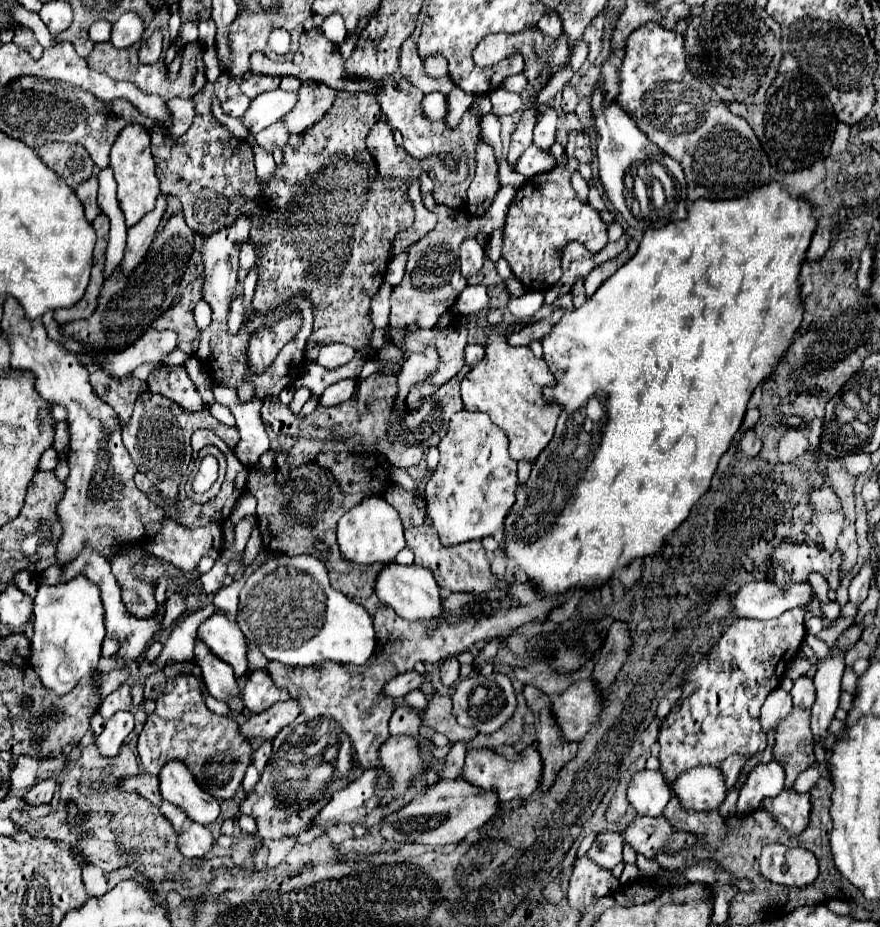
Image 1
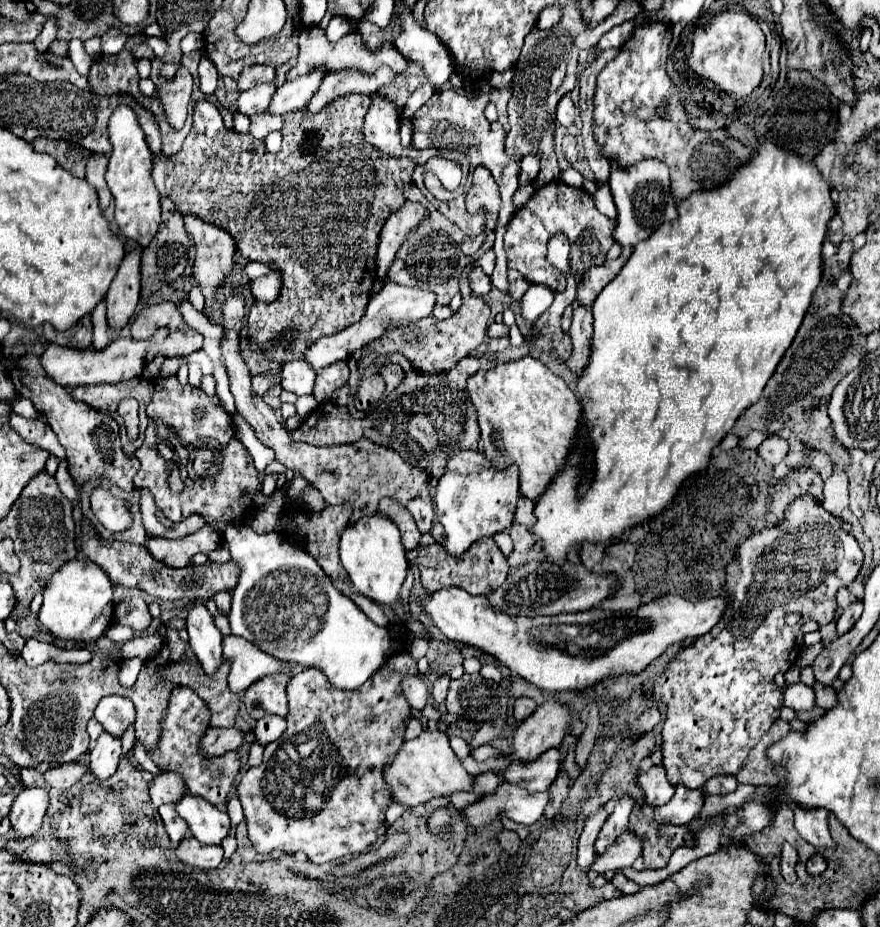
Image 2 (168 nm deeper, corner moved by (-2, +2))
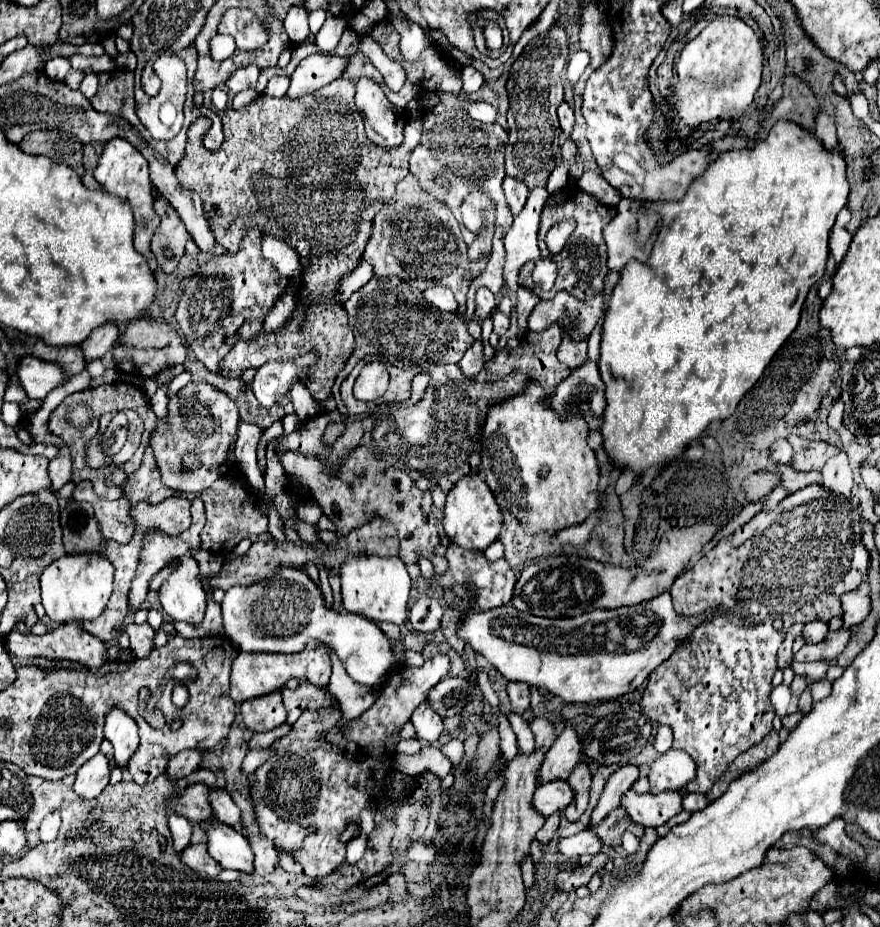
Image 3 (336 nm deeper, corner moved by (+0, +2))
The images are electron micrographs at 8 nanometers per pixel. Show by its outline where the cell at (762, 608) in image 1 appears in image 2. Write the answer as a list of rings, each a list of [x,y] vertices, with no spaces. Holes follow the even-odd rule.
[[[443,587],[437,591],[425,591],[425,595],[417,595],[411,589],[411,597],[419,603],[425,615],[441,629],[441,633],[451,641],[463,641],[467,645],[475,645],[487,653],[491,653],[499,663],[507,665],[509,671],[521,675],[533,685],[553,693],[567,689],[587,689],[595,687],[607,677],[621,673],[639,673],[643,671],[655,657],[659,657],[671,643],[695,639],[699,635],[709,633],[719,617],[727,611],[727,601],[723,597],[701,599],[701,601],[685,601],[677,595],[663,595],[653,603],[641,605],[629,613],[611,613],[611,611],[583,611],[583,613],[561,613],[555,617],[509,617],[497,607],[489,605],[487,597],[473,597],[459,587]]]

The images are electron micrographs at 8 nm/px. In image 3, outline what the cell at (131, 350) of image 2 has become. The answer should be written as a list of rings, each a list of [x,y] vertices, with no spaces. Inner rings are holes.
[[[29,355],[17,361],[15,373],[19,379],[19,387],[29,399],[45,399],[49,391],[65,383],[65,373],[57,365],[37,361]]]

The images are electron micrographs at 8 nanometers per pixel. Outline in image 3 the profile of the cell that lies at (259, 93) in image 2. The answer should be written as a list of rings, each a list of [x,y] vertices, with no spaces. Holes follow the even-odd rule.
[[[275,75],[269,79],[265,93],[273,95],[273,97],[283,97],[287,93],[287,89],[289,89],[289,77],[287,75]]]

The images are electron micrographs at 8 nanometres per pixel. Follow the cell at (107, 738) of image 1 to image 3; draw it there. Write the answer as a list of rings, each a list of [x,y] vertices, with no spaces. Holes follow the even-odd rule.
[[[97,753],[85,765],[81,765],[73,789],[81,799],[91,801],[99,797],[107,785],[109,785],[109,763],[103,753]]]

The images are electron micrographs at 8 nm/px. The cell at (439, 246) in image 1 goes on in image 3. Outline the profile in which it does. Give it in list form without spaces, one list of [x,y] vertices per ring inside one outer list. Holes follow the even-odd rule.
[[[407,175],[397,183],[395,195],[381,207],[373,217],[373,233],[363,251],[363,261],[367,261],[377,277],[399,275],[415,289],[427,289],[433,285],[445,285],[455,291],[455,297],[465,305],[467,289],[471,281],[483,273],[487,261],[471,263],[467,259],[467,245],[461,237],[461,229],[449,207],[439,201],[433,193],[419,187],[417,177]],[[421,265],[431,265],[439,273],[419,273]],[[483,265],[483,269],[481,269]]]

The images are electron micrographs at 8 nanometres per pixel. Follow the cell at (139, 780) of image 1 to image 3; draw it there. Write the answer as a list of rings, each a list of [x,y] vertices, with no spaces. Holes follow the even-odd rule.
[[[203,783],[189,785],[185,793],[181,793],[177,799],[169,801],[169,809],[177,811],[179,815],[187,817],[193,823],[203,823],[213,819],[213,809],[209,805],[209,793],[211,789]]]

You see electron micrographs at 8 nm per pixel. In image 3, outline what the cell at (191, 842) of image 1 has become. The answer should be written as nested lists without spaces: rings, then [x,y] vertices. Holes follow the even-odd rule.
[[[203,843],[199,845],[189,845],[183,853],[181,853],[181,861],[185,865],[189,865],[193,871],[197,873],[205,873],[207,877],[217,877],[221,873],[221,865],[217,865],[217,861],[213,861],[213,857],[209,857],[207,849]]]

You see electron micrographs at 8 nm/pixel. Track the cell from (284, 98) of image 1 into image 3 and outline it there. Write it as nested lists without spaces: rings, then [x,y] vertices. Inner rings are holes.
[[[323,53],[309,55],[307,59],[303,59],[297,65],[295,73],[291,75],[291,87],[289,87],[287,95],[291,99],[299,99],[303,95],[309,95],[309,93],[321,89],[329,81],[339,79],[343,75],[347,63],[349,63],[349,59],[339,57],[339,55],[323,55]]]

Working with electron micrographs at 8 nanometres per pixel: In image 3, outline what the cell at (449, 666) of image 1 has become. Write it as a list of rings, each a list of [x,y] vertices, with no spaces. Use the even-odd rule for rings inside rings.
[[[421,703],[415,711],[413,711],[413,717],[411,717],[411,723],[415,725],[417,729],[417,737],[419,739],[425,739],[429,743],[437,741],[441,731],[443,731],[443,719],[433,711],[429,709],[425,703]]]

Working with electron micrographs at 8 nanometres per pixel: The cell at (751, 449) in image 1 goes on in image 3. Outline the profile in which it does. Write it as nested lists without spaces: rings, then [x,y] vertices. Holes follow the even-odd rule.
[[[787,439],[775,441],[775,443],[771,445],[771,457],[773,457],[775,461],[779,461],[779,463],[789,463],[791,457],[793,457],[793,449],[791,449],[789,441],[787,441]]]

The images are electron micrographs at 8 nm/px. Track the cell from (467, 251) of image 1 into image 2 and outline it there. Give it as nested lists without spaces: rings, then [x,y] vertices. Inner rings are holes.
[[[475,267],[475,269],[471,269],[471,273],[469,273],[469,287],[471,287],[471,291],[473,291],[473,295],[485,295],[487,291],[489,291],[489,285],[491,281],[489,281],[489,277],[483,273],[483,269],[479,269],[479,267]]]

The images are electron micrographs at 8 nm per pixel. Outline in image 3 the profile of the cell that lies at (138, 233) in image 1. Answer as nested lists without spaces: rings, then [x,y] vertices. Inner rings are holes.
[[[107,323],[107,325],[95,329],[95,331],[81,343],[83,357],[85,357],[85,365],[89,365],[89,363],[95,361],[95,359],[101,359],[101,357],[115,345],[117,339],[119,339],[119,327],[117,327],[117,325]]]

